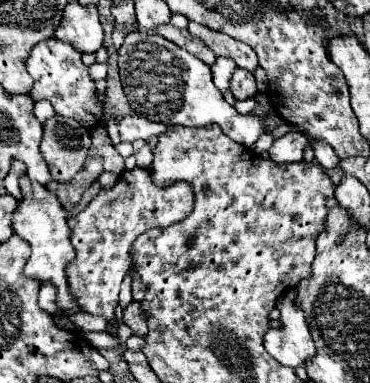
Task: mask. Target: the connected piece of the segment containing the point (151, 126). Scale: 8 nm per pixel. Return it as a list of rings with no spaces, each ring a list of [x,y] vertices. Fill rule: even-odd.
[[[128,115],[128,117],[120,119],[118,129],[120,129],[122,141],[134,141],[134,139],[146,141],[150,135],[162,135],[162,133],[170,131],[170,127],[166,127],[162,123],[148,121],[146,117],[140,117],[140,115]]]

